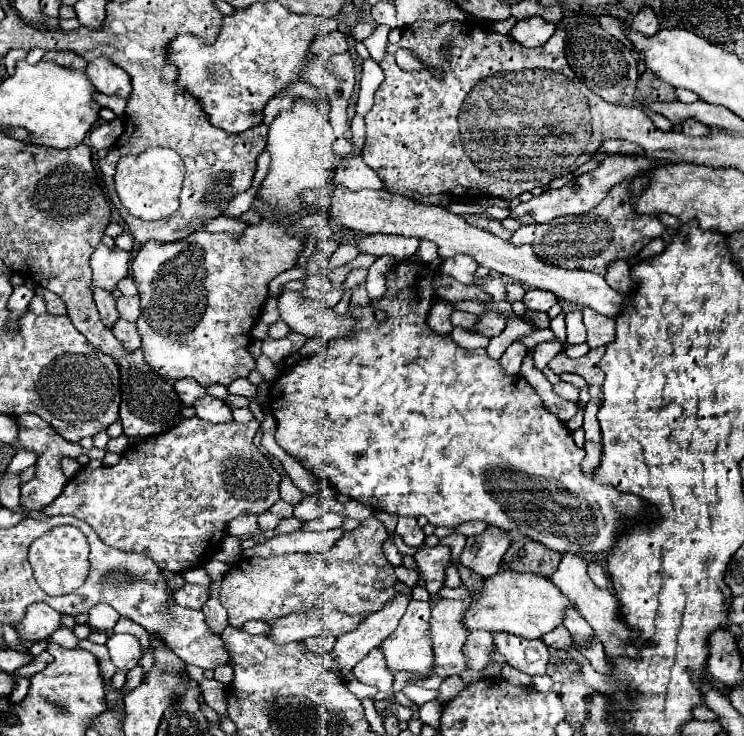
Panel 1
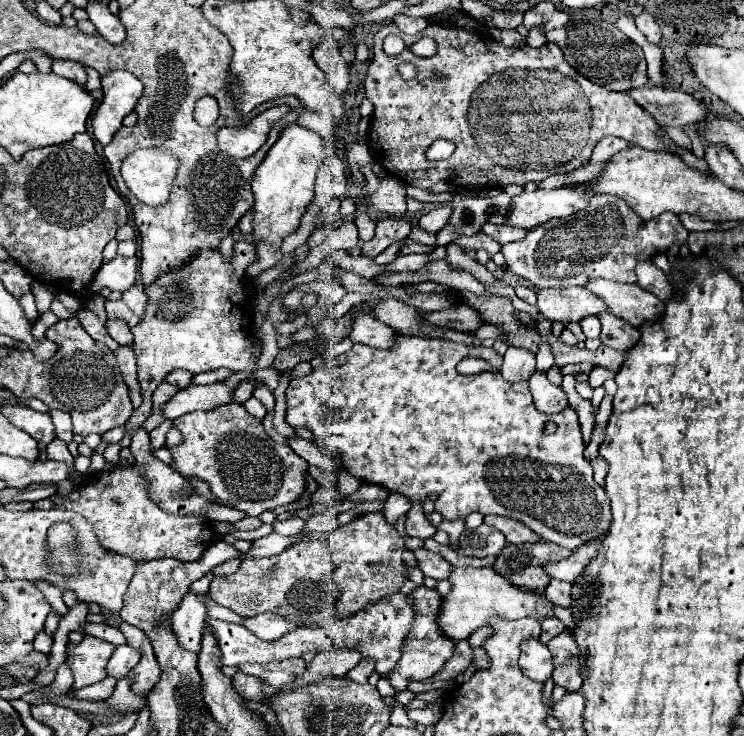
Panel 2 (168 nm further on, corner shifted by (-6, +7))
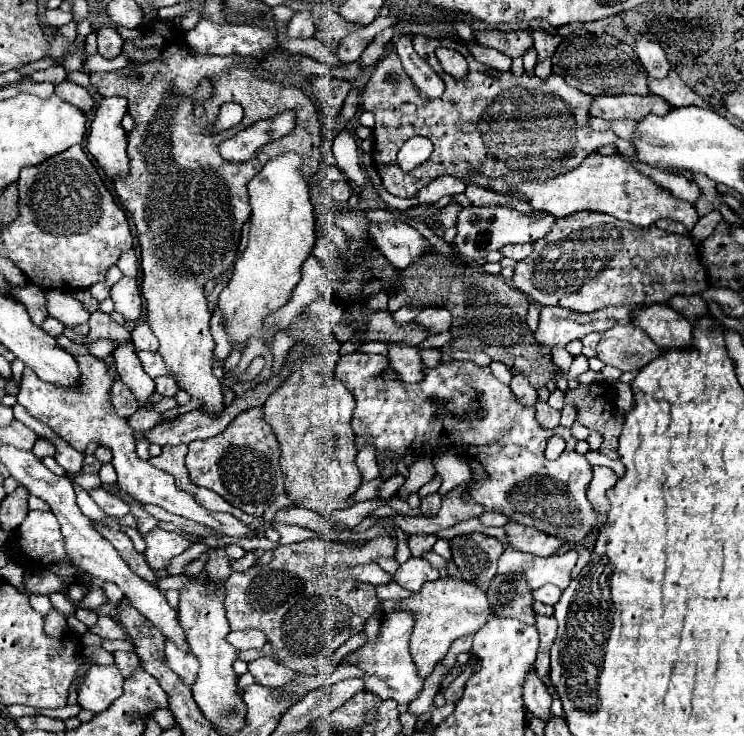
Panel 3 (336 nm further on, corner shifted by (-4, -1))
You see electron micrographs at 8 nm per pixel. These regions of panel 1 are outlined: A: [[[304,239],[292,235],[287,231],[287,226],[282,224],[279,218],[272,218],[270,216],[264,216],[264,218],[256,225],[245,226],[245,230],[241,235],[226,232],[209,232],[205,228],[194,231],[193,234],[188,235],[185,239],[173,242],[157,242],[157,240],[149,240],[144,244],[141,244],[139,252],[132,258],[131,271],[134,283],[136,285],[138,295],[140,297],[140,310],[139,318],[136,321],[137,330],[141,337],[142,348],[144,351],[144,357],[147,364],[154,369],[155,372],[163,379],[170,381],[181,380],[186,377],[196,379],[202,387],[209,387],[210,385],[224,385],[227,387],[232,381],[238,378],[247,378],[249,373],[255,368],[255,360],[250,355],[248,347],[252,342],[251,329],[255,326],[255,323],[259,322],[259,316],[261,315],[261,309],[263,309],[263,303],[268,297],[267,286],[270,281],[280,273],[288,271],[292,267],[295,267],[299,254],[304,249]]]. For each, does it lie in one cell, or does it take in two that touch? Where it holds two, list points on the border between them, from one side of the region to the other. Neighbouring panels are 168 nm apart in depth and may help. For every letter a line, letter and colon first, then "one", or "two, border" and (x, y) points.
A: one

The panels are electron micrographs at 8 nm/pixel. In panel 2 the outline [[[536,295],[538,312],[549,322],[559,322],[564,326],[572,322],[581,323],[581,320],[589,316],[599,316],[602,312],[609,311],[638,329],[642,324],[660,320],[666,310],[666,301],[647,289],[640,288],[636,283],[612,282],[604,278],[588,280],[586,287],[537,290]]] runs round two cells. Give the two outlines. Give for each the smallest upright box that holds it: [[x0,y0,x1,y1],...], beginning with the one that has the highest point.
[[586,278,666,329],[536,287,609,326]]

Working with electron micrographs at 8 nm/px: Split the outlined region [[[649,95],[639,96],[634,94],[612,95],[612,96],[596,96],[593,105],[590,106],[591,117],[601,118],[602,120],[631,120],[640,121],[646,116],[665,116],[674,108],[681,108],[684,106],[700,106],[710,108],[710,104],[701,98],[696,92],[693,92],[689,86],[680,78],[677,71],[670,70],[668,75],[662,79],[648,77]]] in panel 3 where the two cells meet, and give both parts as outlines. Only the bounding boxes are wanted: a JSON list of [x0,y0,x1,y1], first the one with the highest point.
[[648,70,710,108],[590,94,674,121]]

